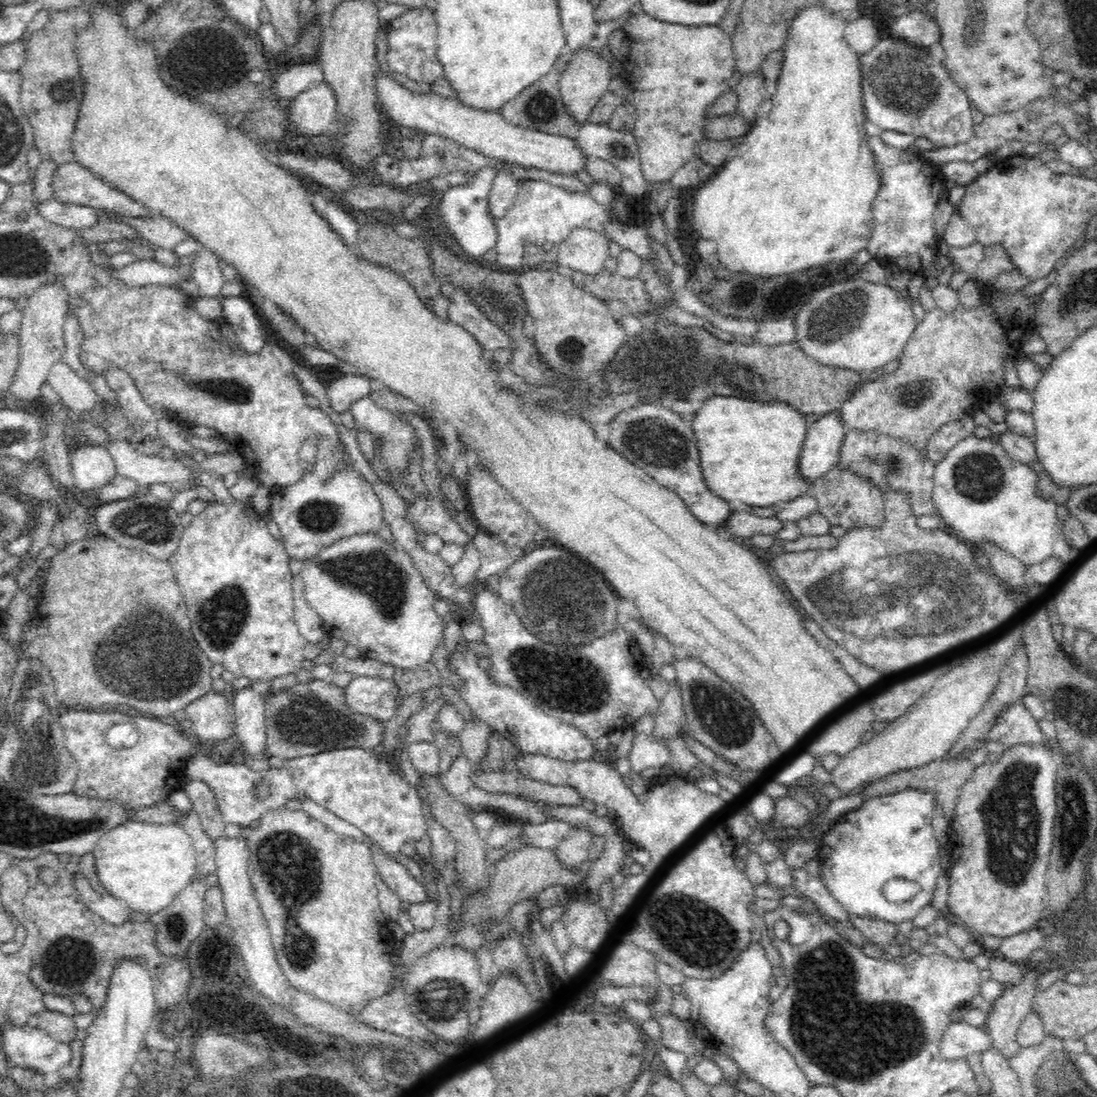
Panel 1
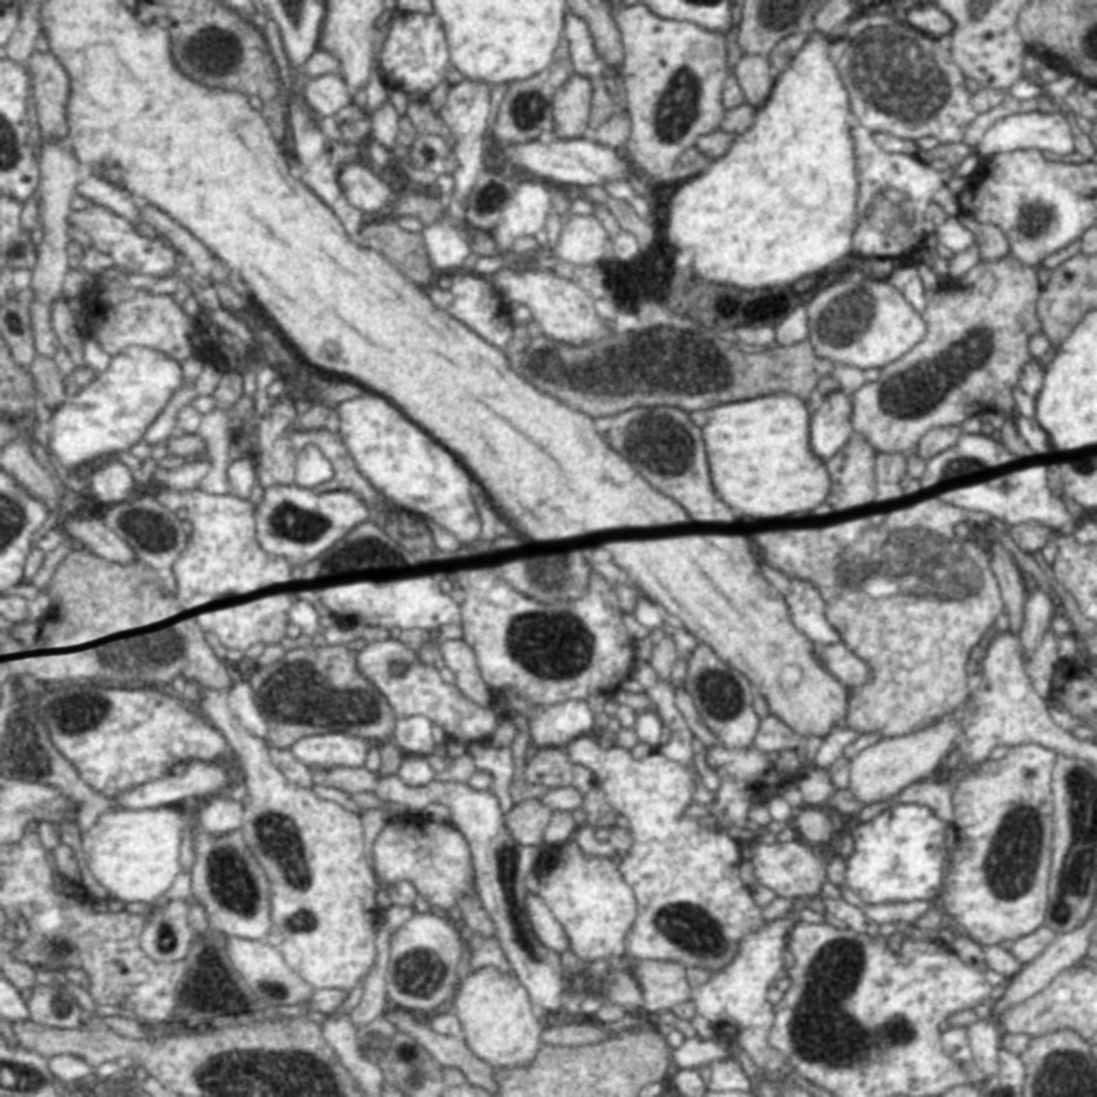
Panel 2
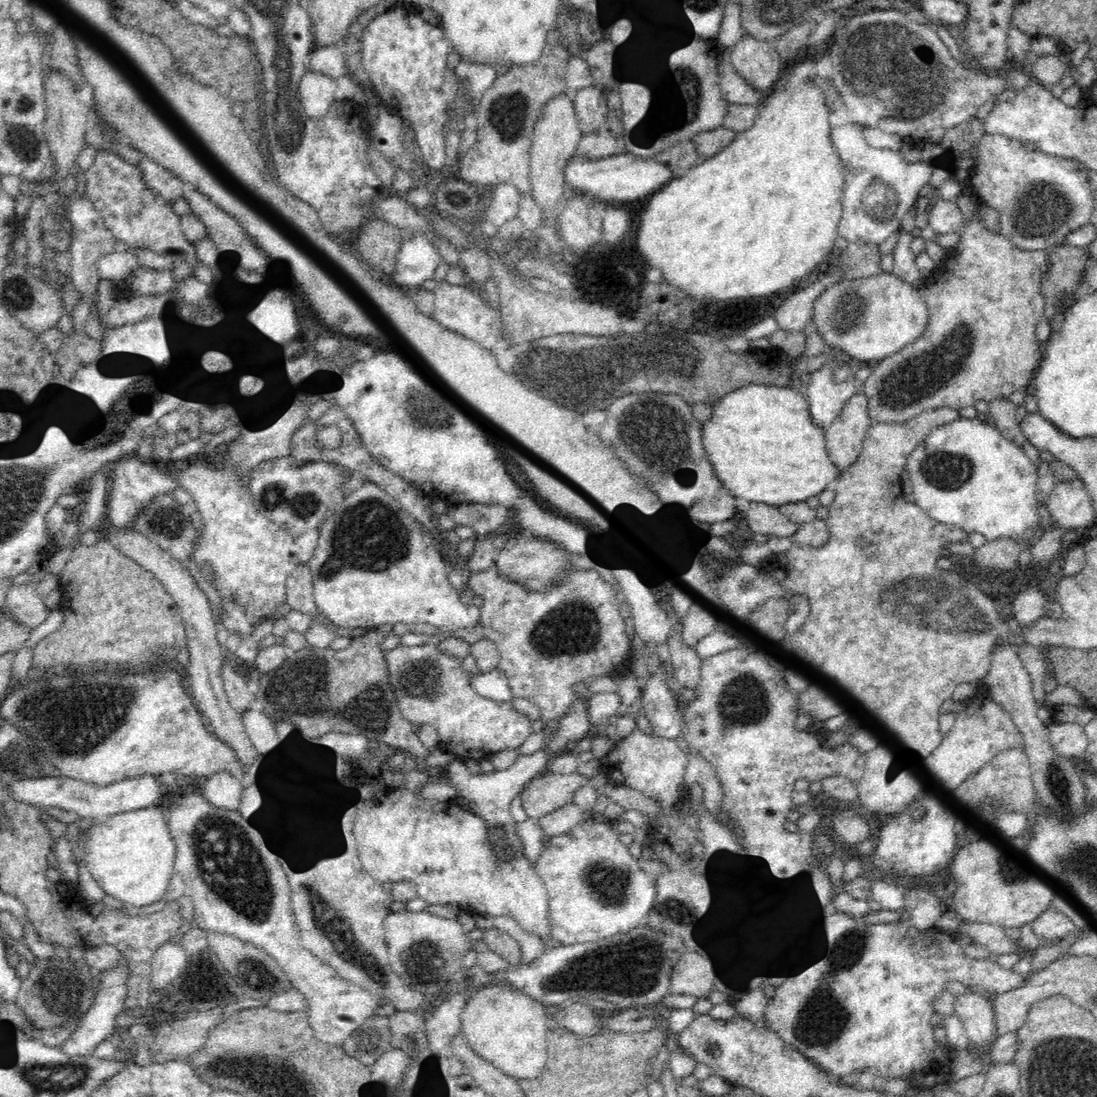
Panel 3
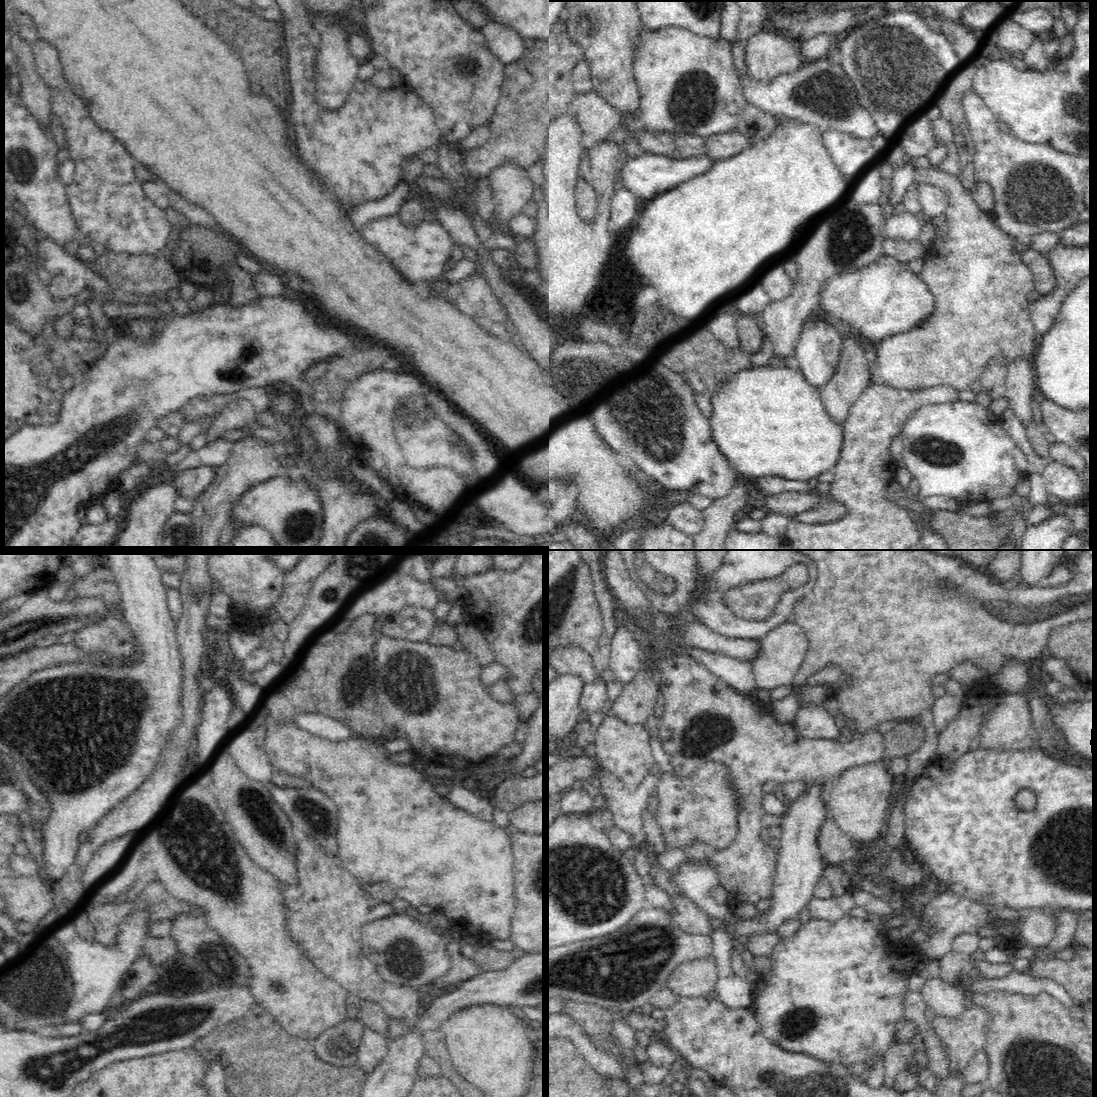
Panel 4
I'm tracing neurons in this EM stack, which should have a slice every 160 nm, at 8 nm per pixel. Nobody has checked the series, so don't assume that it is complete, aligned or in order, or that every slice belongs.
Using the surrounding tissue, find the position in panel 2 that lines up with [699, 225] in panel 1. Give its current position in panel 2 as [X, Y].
[697, 227]

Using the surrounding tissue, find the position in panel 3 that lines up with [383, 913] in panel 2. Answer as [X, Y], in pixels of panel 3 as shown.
[389, 912]

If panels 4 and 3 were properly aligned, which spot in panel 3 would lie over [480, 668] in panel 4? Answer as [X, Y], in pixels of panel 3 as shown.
[504, 664]

